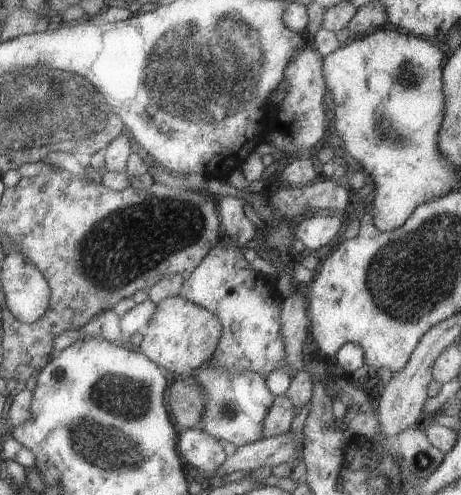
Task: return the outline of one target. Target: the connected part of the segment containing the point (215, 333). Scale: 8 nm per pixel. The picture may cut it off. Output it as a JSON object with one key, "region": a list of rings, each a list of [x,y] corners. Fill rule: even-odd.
{"region":[[[181,296],[166,297],[154,306],[153,315],[146,325],[147,332],[138,350],[158,365],[169,378],[192,374],[197,368],[205,366],[212,358],[220,340],[222,327],[218,318]]]}

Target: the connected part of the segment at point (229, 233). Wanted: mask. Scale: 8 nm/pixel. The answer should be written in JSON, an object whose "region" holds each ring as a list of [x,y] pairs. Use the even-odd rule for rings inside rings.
{"region":[[[223,197],[219,201],[221,236],[228,237],[237,246],[244,246],[257,233],[247,216],[244,216],[243,204],[241,199],[233,197]]]}

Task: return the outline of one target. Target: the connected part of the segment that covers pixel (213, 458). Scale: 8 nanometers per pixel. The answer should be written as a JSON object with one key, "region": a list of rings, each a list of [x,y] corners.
{"region":[[[198,427],[177,433],[176,450],[187,464],[209,478],[226,458],[219,442]]]}

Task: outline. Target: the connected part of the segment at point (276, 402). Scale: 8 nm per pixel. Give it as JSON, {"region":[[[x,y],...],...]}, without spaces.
{"region":[[[284,395],[274,396],[273,404],[262,423],[261,438],[285,435],[291,429],[294,414],[290,401]]]}

